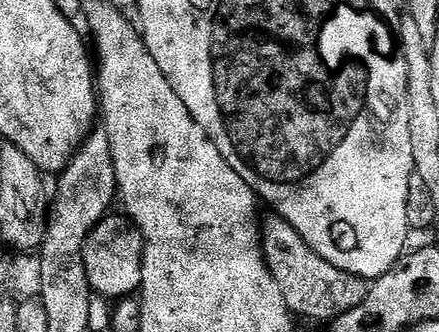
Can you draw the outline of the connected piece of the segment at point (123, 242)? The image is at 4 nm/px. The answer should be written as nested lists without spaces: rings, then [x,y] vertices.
[[[107,214],[105,219],[94,226],[82,250],[91,292],[111,301],[133,296],[141,288],[142,254],[146,244],[142,239],[142,232],[125,214],[114,214]]]

